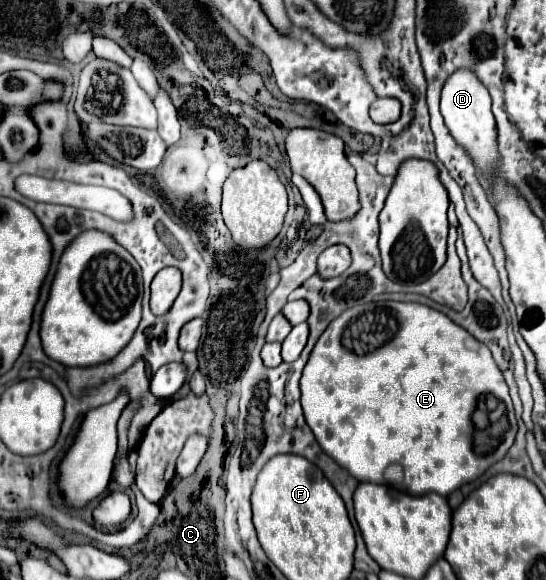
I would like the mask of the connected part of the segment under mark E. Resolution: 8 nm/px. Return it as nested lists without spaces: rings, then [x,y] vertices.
[[[368,302],[368,304],[358,304],[348,310],[344,310],[338,318],[334,318],[324,334],[318,338],[314,350],[310,352],[310,358],[304,366],[302,378],[300,378],[300,390],[302,390],[302,408],[304,408],[304,418],[314,432],[320,448],[340,462],[350,474],[354,474],[358,480],[364,482],[382,482],[384,480],[384,470],[388,464],[402,464],[404,468],[404,490],[412,496],[416,494],[426,494],[426,492],[438,492],[440,496],[448,496],[452,490],[460,488],[466,482],[476,480],[486,468],[496,464],[512,446],[514,436],[516,436],[516,418],[514,418],[514,408],[512,400],[508,394],[508,386],[504,382],[504,376],[500,368],[496,366],[490,350],[472,338],[470,332],[466,332],[462,326],[454,324],[446,314],[432,310],[422,304],[414,302]]]

